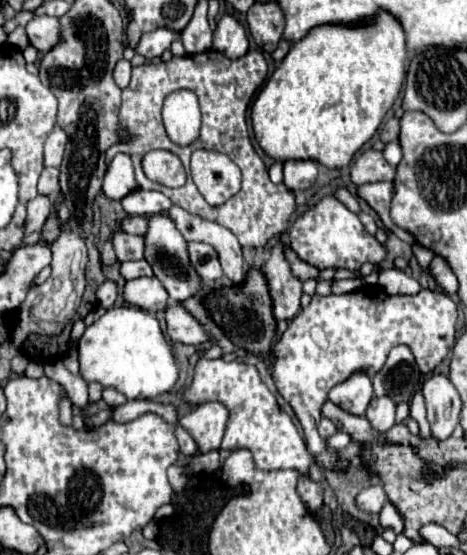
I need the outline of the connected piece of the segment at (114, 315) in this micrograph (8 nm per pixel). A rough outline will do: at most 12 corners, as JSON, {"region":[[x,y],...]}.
{"region":[[109,308],[79,340],[85,382],[153,400],[179,380],[159,320]]}

